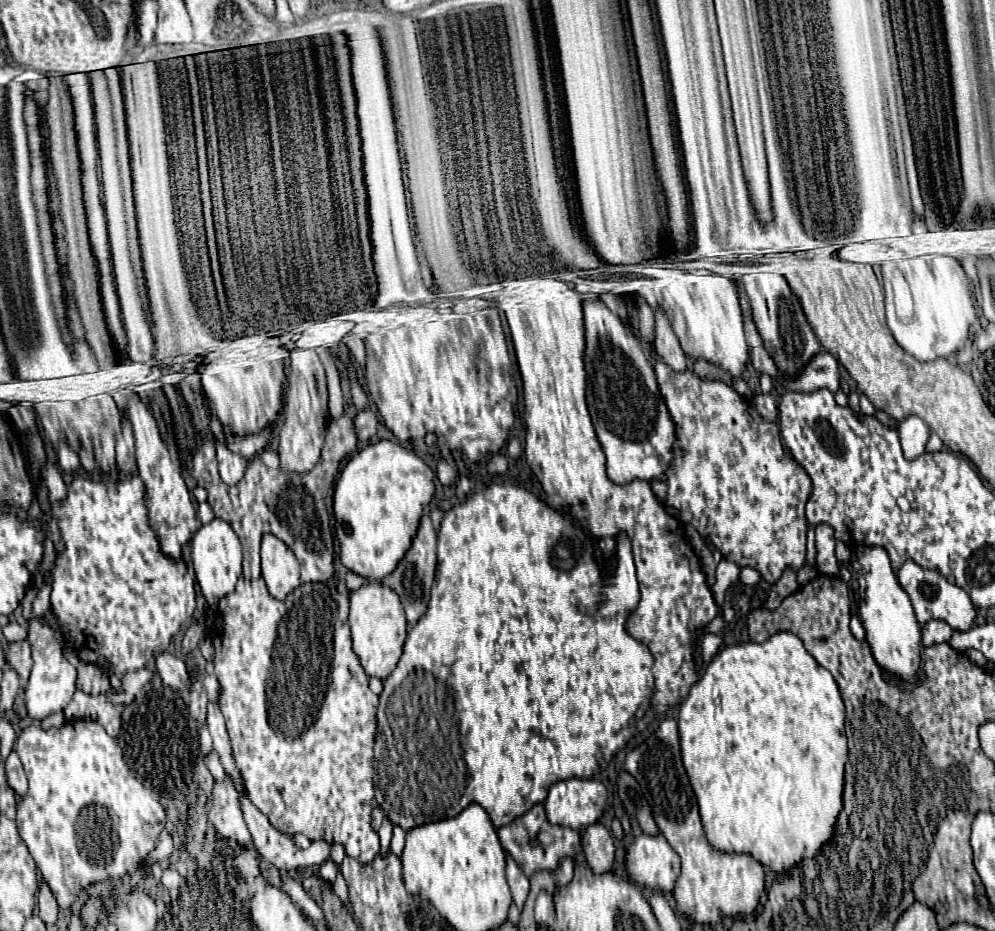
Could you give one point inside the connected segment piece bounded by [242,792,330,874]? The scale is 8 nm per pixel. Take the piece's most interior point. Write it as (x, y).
(278, 850)

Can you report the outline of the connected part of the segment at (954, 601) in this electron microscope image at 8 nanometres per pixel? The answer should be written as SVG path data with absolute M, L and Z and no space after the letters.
M908 560L898 570L898 582L904 588L904 592L910 596L914 612L916 612L916 618L918 618L920 624L924 624L924 622L934 618L934 620L948 622L954 630L960 630L960 632L968 632L970 628L974 628L974 624L976 624L976 608L974 608L970 596L962 588L950 584L936 570L926 570L926 568L918 566L916 562Z

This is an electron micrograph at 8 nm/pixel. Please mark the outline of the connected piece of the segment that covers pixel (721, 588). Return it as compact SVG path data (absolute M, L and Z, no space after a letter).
M720 560L720 564L716 566L716 582L712 586L712 592L718 606L722 606L726 590L738 582L738 574L740 574L740 568L736 564L730 564L728 560Z

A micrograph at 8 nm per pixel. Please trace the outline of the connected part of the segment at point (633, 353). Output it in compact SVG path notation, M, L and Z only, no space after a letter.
M598 298L584 300L584 328L584 364L588 374L586 400L598 440L606 454L606 472L610 480L616 484L630 484L634 480L650 482L654 478L666 482L678 434L660 394L652 362L644 356L632 330Z

